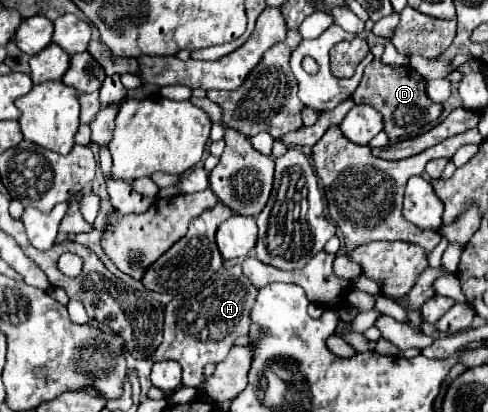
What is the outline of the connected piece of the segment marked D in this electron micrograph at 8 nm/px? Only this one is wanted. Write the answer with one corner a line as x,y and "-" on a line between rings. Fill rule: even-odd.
380,60
366,66
364,78
362,78
360,86
354,90
352,100
356,104
370,104
372,108
376,108
382,114
384,132
388,134
390,142
418,136
420,132
424,132
424,128
428,128
432,122
436,122
444,112
442,104
436,104
428,98
426,80
416,70
412,70
410,66
380,64

